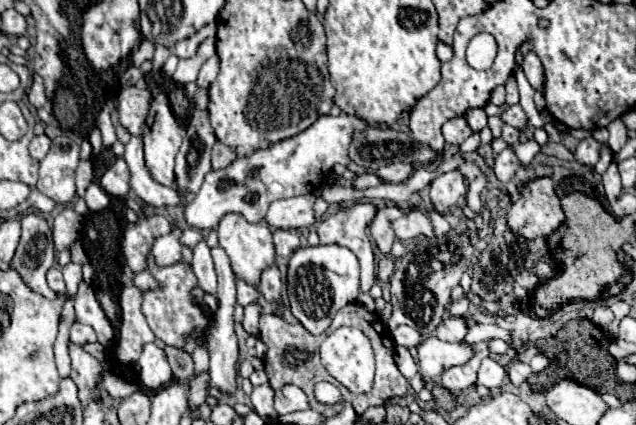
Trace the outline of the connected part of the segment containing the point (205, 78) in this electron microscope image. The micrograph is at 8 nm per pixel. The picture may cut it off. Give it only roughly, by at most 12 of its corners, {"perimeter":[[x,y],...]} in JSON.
{"perimeter":[[210,59],[200,67],[196,85],[208,89],[216,79],[220,61]]}

